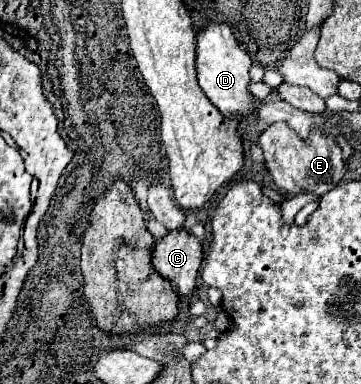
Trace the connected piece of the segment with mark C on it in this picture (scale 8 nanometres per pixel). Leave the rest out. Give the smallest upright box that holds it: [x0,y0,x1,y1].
[152,231,204,297]

